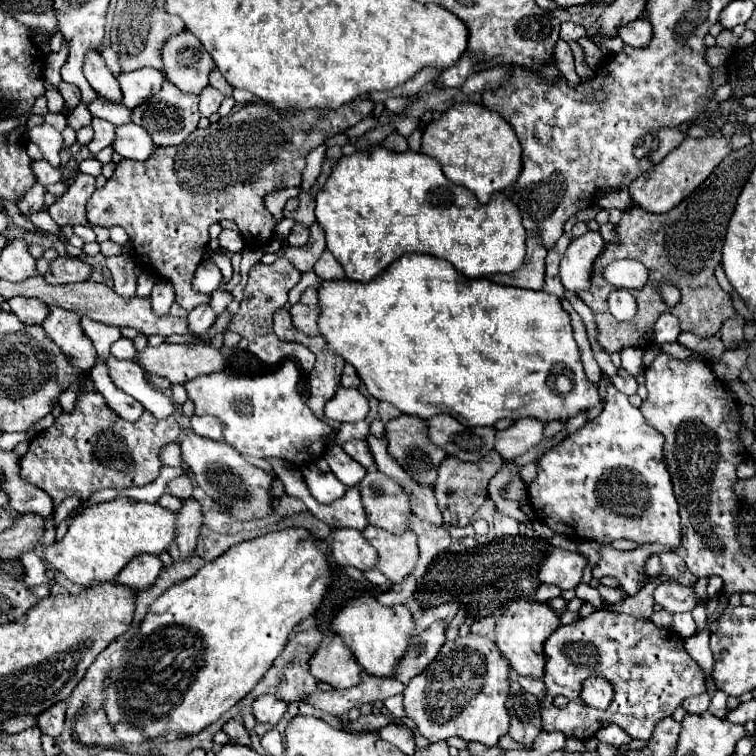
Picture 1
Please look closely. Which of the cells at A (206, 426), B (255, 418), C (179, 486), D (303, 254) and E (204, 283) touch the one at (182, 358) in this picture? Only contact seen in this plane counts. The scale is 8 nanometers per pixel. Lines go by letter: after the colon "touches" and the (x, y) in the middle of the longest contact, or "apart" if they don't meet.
A: apart
B: touches (203, 375)
C: apart
D: apart
E: apart

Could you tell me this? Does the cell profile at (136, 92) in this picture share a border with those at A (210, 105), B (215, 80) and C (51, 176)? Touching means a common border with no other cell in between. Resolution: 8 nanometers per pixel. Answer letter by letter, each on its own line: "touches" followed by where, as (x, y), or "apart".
A: apart
B: apart
C: apart

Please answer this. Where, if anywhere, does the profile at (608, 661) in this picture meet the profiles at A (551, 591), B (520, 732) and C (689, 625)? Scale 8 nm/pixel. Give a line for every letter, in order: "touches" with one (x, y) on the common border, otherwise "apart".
A: apart
B: touches (540, 716)
C: touches (678, 633)

